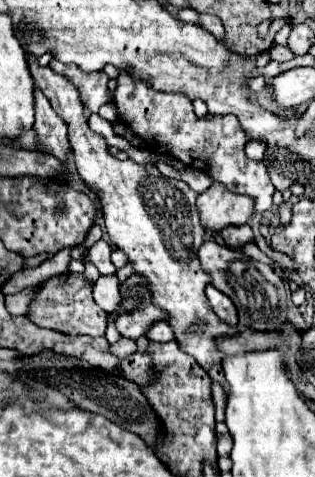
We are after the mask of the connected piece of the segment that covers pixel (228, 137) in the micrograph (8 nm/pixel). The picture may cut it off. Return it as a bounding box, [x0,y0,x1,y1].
[113,71,275,211]

